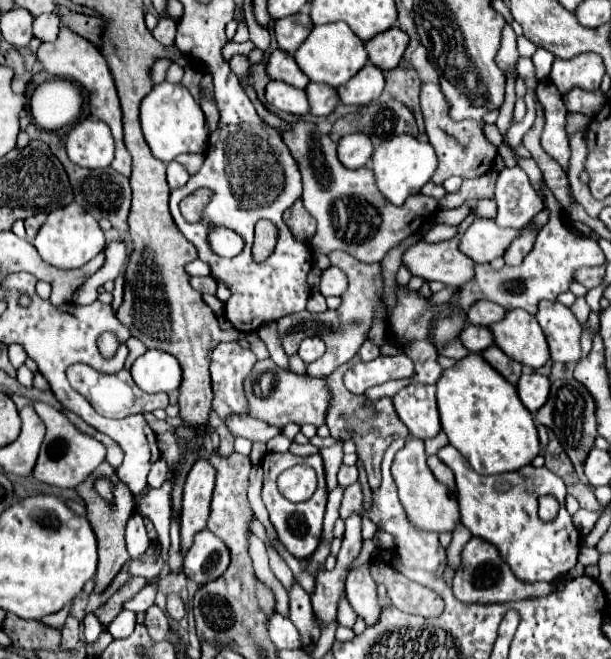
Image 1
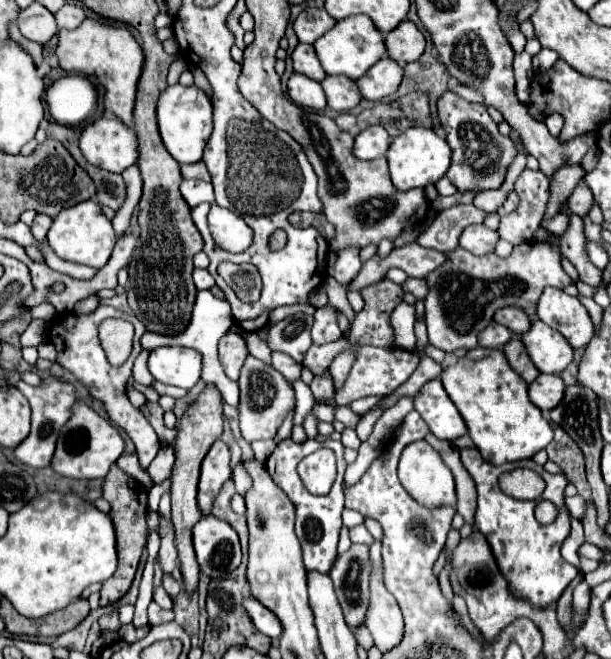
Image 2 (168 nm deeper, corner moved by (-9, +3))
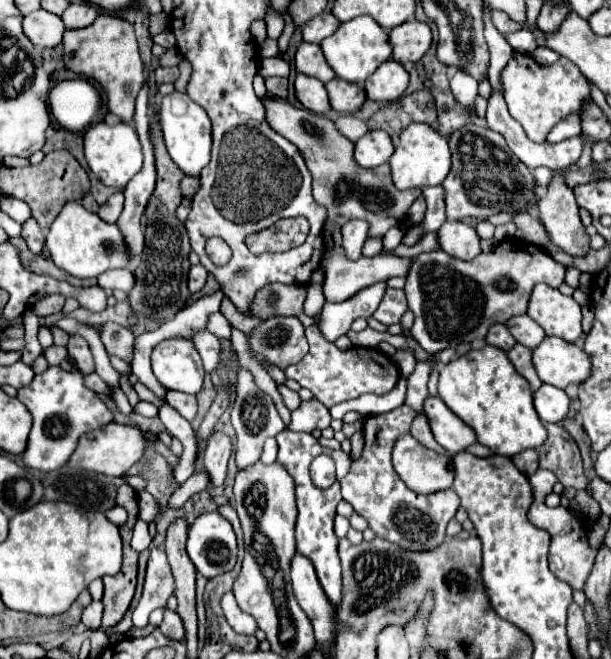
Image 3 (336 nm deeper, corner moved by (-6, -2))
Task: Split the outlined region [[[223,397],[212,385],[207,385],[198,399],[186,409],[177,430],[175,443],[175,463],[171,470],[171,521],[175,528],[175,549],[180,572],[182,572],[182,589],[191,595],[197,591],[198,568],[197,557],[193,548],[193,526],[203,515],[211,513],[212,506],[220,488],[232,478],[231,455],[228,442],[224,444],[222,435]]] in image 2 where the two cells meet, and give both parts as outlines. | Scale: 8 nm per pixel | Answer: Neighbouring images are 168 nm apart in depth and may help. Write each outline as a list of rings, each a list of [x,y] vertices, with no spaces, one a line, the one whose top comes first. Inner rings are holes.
[[[207,385],[204,391],[199,394],[198,399],[186,409],[185,414],[177,430],[175,443],[175,463],[171,470],[171,521],[175,528],[175,549],[180,572],[182,572],[182,589],[191,595],[197,591],[198,576],[201,570],[198,568],[197,557],[193,548],[193,526],[202,518],[203,513],[198,505],[198,486],[201,473],[201,464],[206,453],[209,452],[212,444],[223,438],[222,422],[223,397],[220,391],[212,385]]]
[[[224,438],[216,440],[201,464],[197,499],[203,515],[211,513],[220,488],[233,475],[231,450],[228,442],[224,444],[224,441]]]

